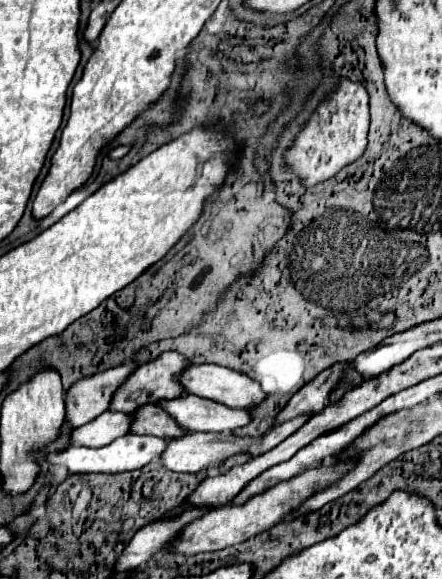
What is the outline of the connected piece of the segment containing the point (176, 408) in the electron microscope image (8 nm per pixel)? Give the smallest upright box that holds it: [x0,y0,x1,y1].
[160,394,252,432]

